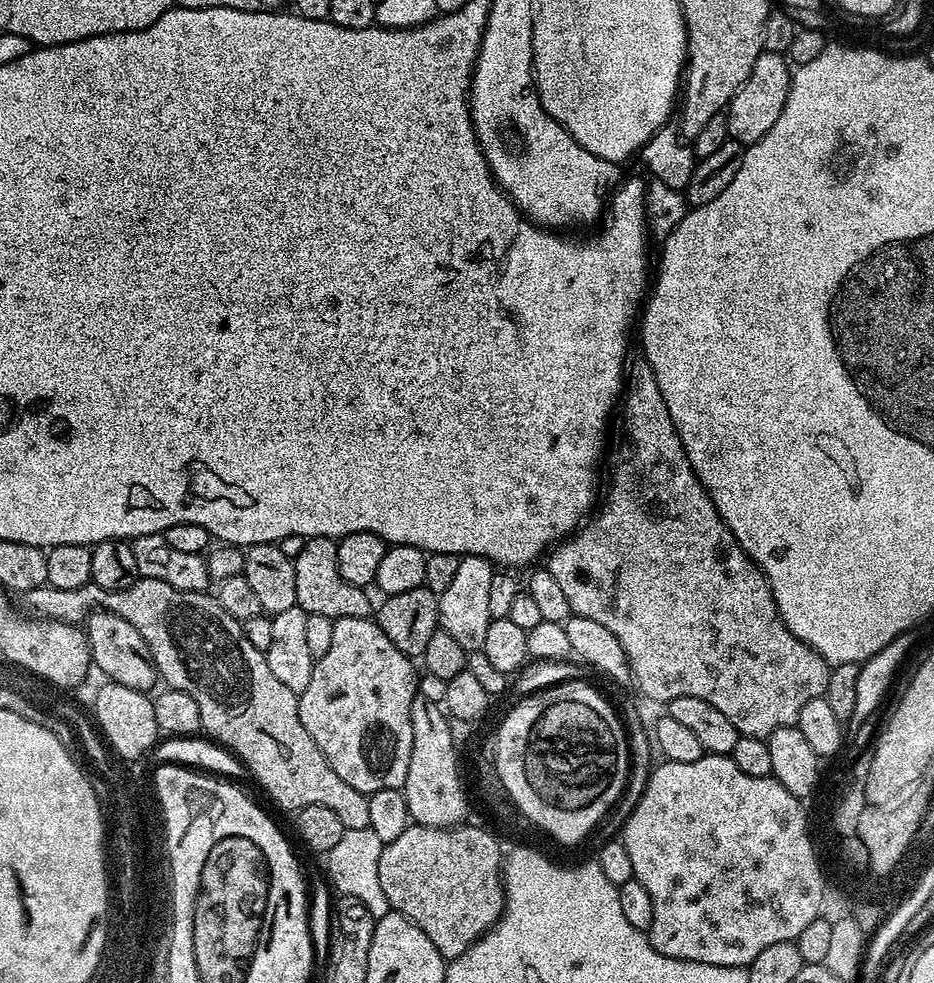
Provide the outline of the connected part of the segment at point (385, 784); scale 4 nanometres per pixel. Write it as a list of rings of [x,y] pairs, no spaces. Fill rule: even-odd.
[[[338,618],[332,621],[332,625],[334,626],[334,634],[331,645],[326,649],[326,654],[322,654],[322,658],[316,661],[310,683],[306,686],[306,690],[299,693],[298,696],[302,726],[306,726],[306,734],[310,734],[310,738],[314,738],[314,742],[318,742],[318,750],[322,750],[322,754],[330,762],[334,774],[338,774],[338,778],[342,778],[342,782],[346,782],[346,786],[365,794],[390,790],[391,788],[403,789],[406,774],[410,770],[410,750],[412,749],[410,706],[413,698],[418,695],[418,672],[412,669],[413,661],[410,657],[402,654],[402,650],[398,650],[398,646],[394,646],[394,642],[390,642],[390,638],[386,638],[386,634],[382,634],[382,630],[376,625],[375,619]]]

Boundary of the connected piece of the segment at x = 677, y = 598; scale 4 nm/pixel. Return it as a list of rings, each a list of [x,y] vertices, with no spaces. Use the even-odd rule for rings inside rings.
[[[643,358],[634,360],[631,361],[626,372],[626,387],[622,393],[622,407],[618,412],[620,441],[617,442],[616,449],[613,452],[611,449],[610,452],[613,476],[612,481],[608,484],[608,493],[605,496],[603,493],[598,511],[587,523],[577,528],[571,536],[561,540],[547,553],[548,572],[552,575],[552,580],[556,583],[561,598],[568,603],[567,611],[571,615],[594,618],[594,622],[606,626],[606,630],[610,630],[610,634],[614,634],[614,638],[622,642],[622,650],[628,659],[631,679],[633,681],[636,679],[636,684],[646,699],[667,702],[674,698],[702,698],[702,702],[710,702],[714,710],[726,714],[726,718],[734,722],[736,731],[741,736],[766,738],[774,730],[793,727],[798,714],[802,714],[802,706],[806,706],[810,698],[824,695],[828,685],[830,665],[814,649],[806,646],[806,642],[790,634],[790,630],[784,625],[784,619],[780,617],[780,611],[774,602],[774,594],[770,590],[768,579],[764,577],[760,565],[755,564],[742,550],[742,546],[734,538],[734,534],[728,529],[724,519],[718,514],[704,484],[696,477],[694,466],[690,466],[690,458],[682,446],[682,438],[678,438],[678,430],[674,430],[670,410],[666,410],[662,390],[658,390],[654,370],[649,366],[647,360]]]

